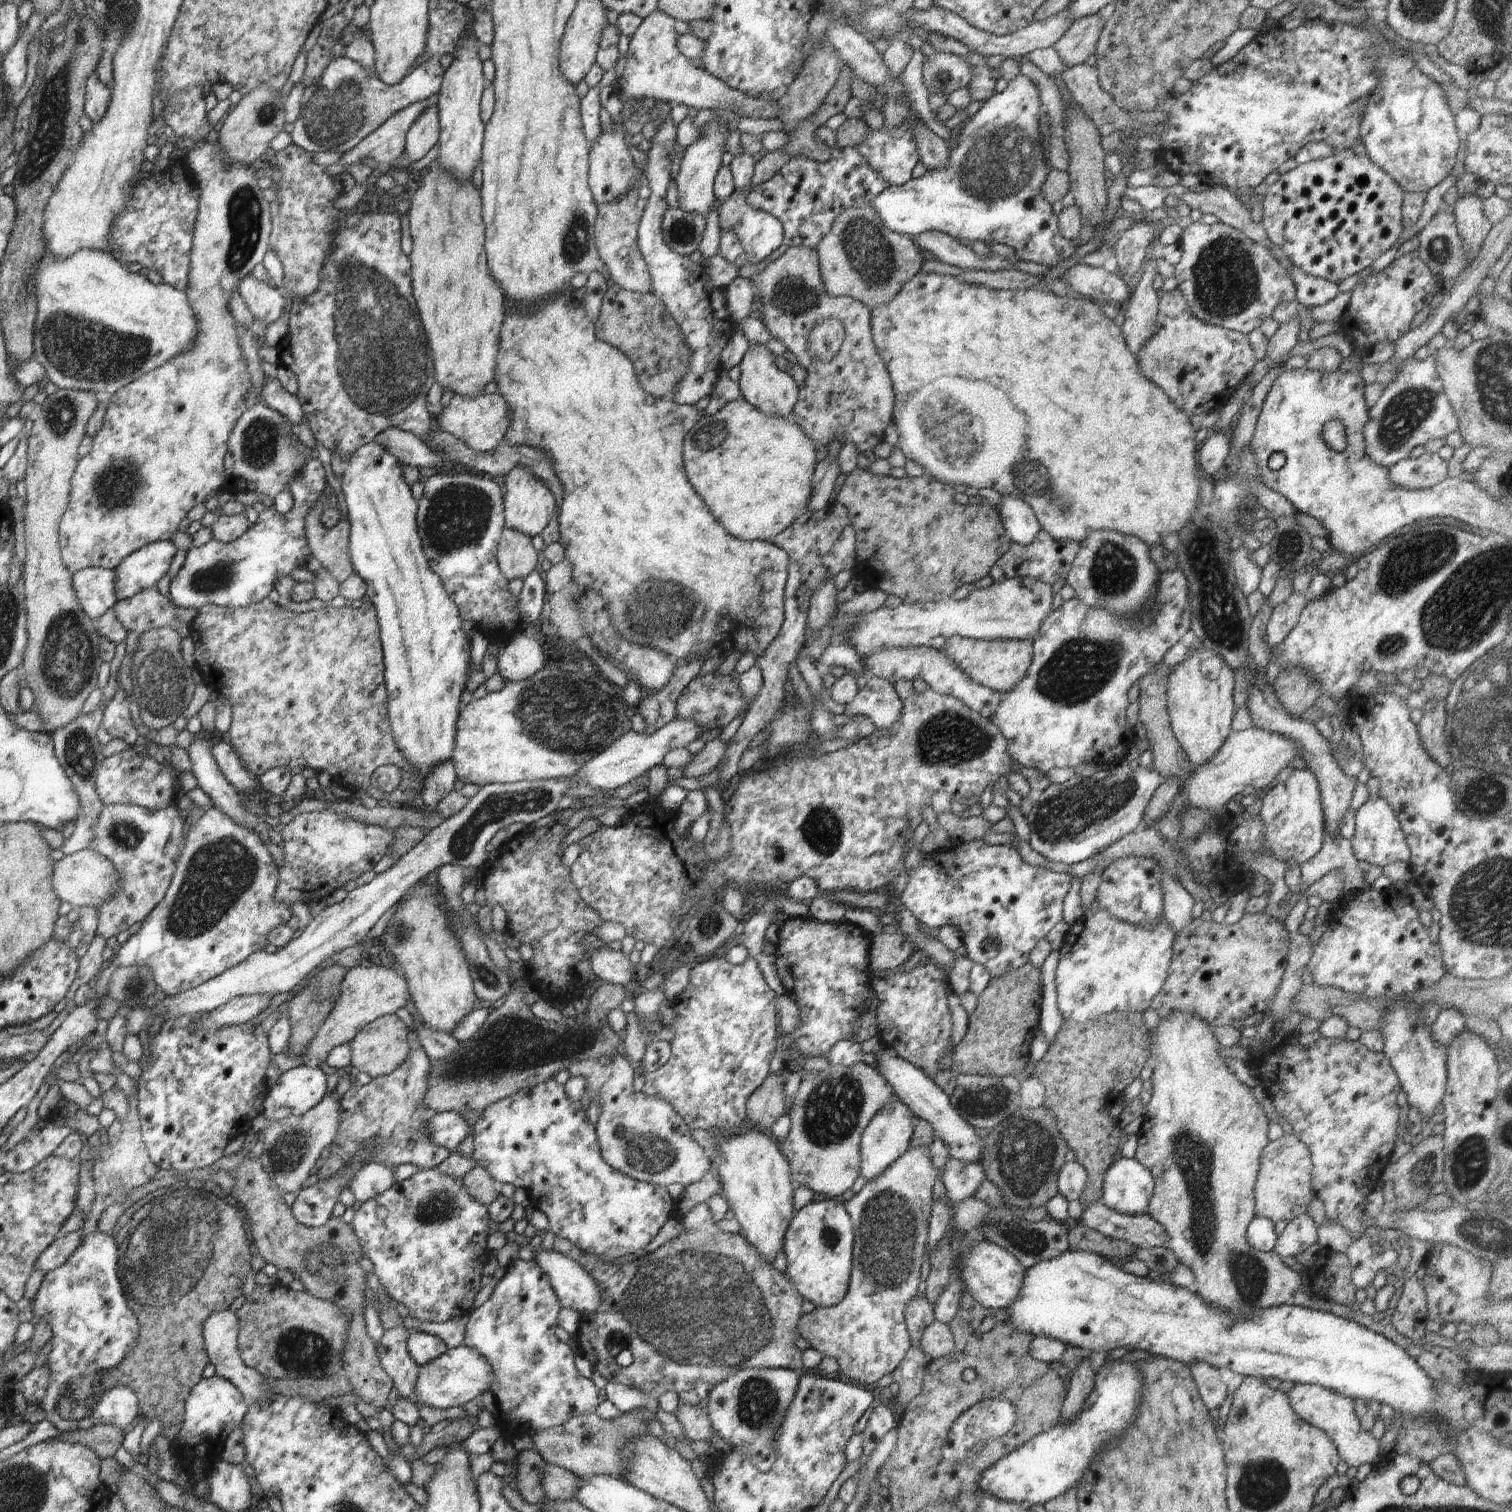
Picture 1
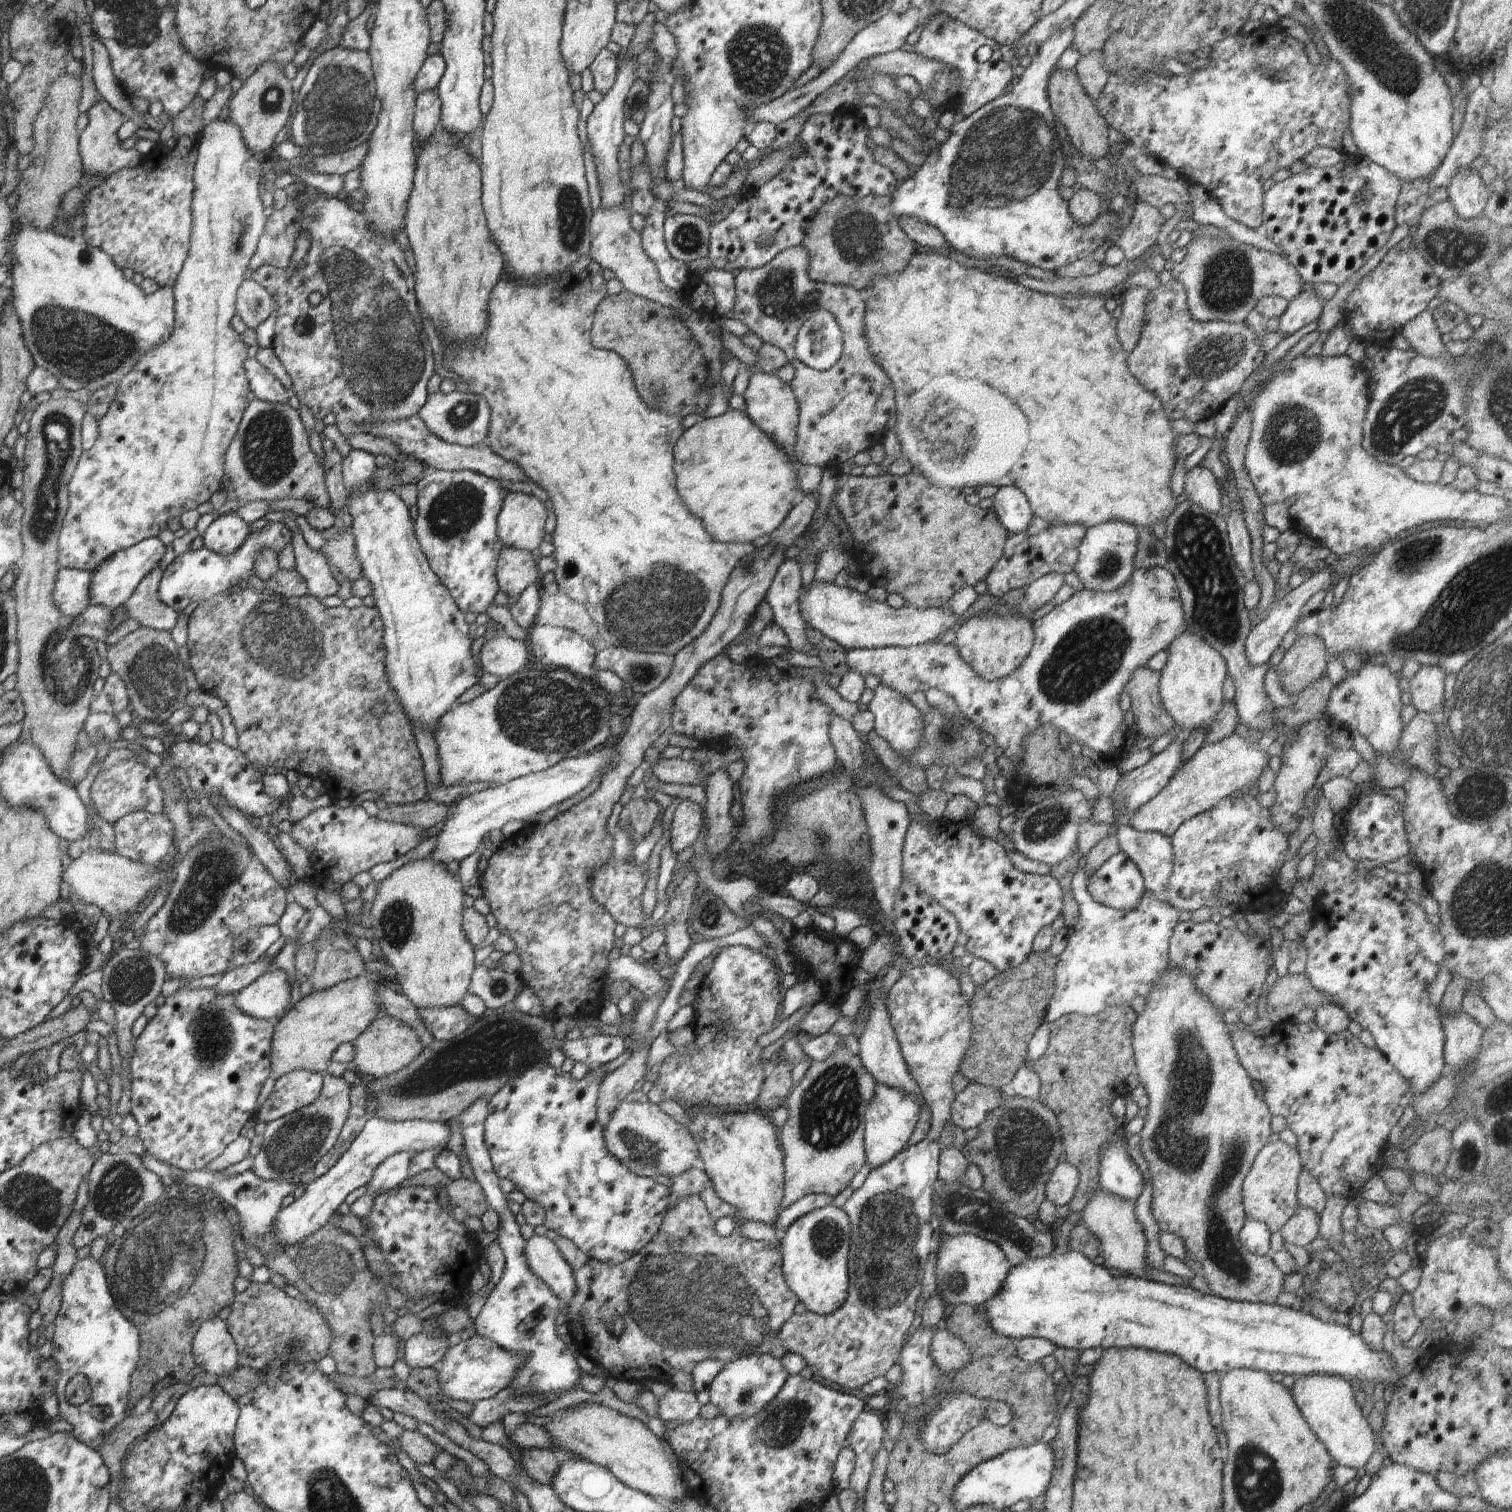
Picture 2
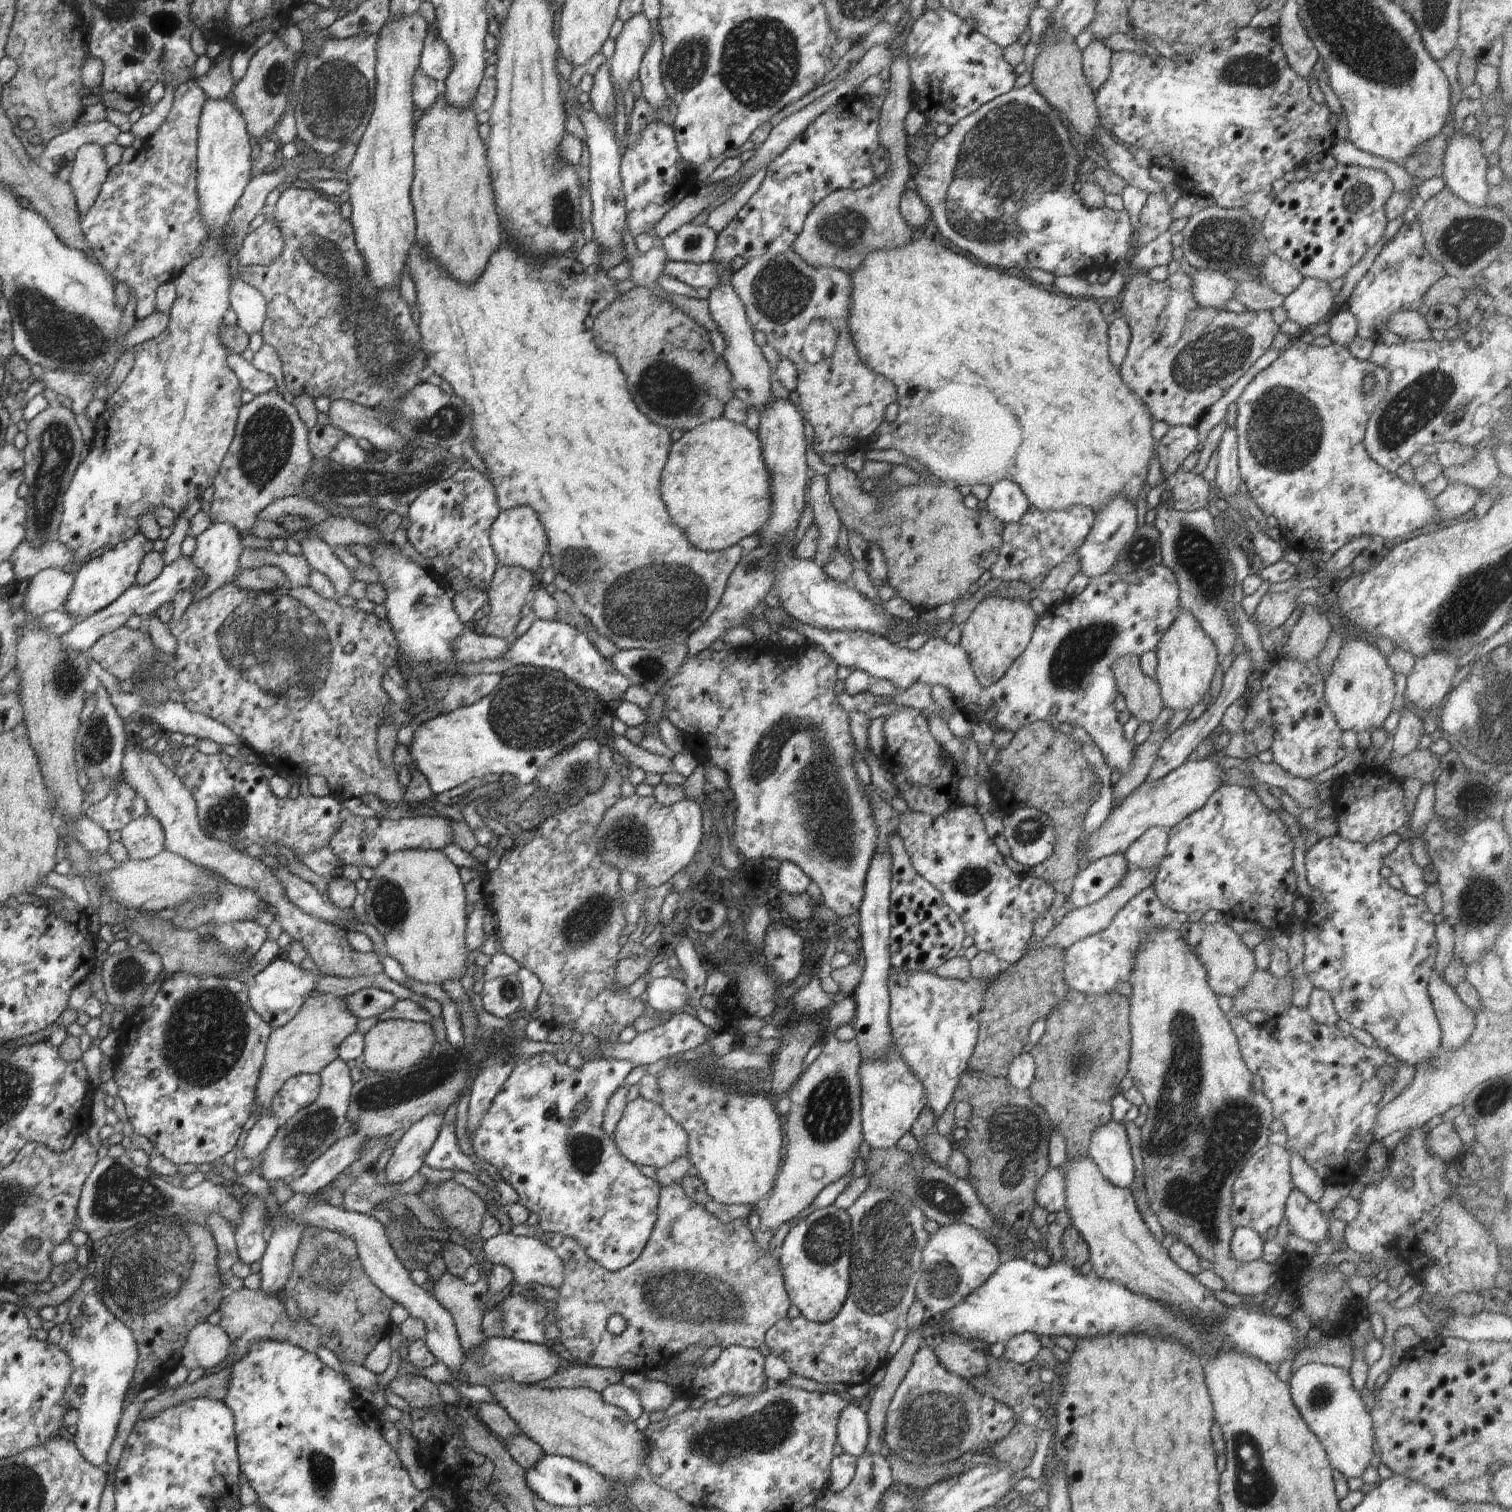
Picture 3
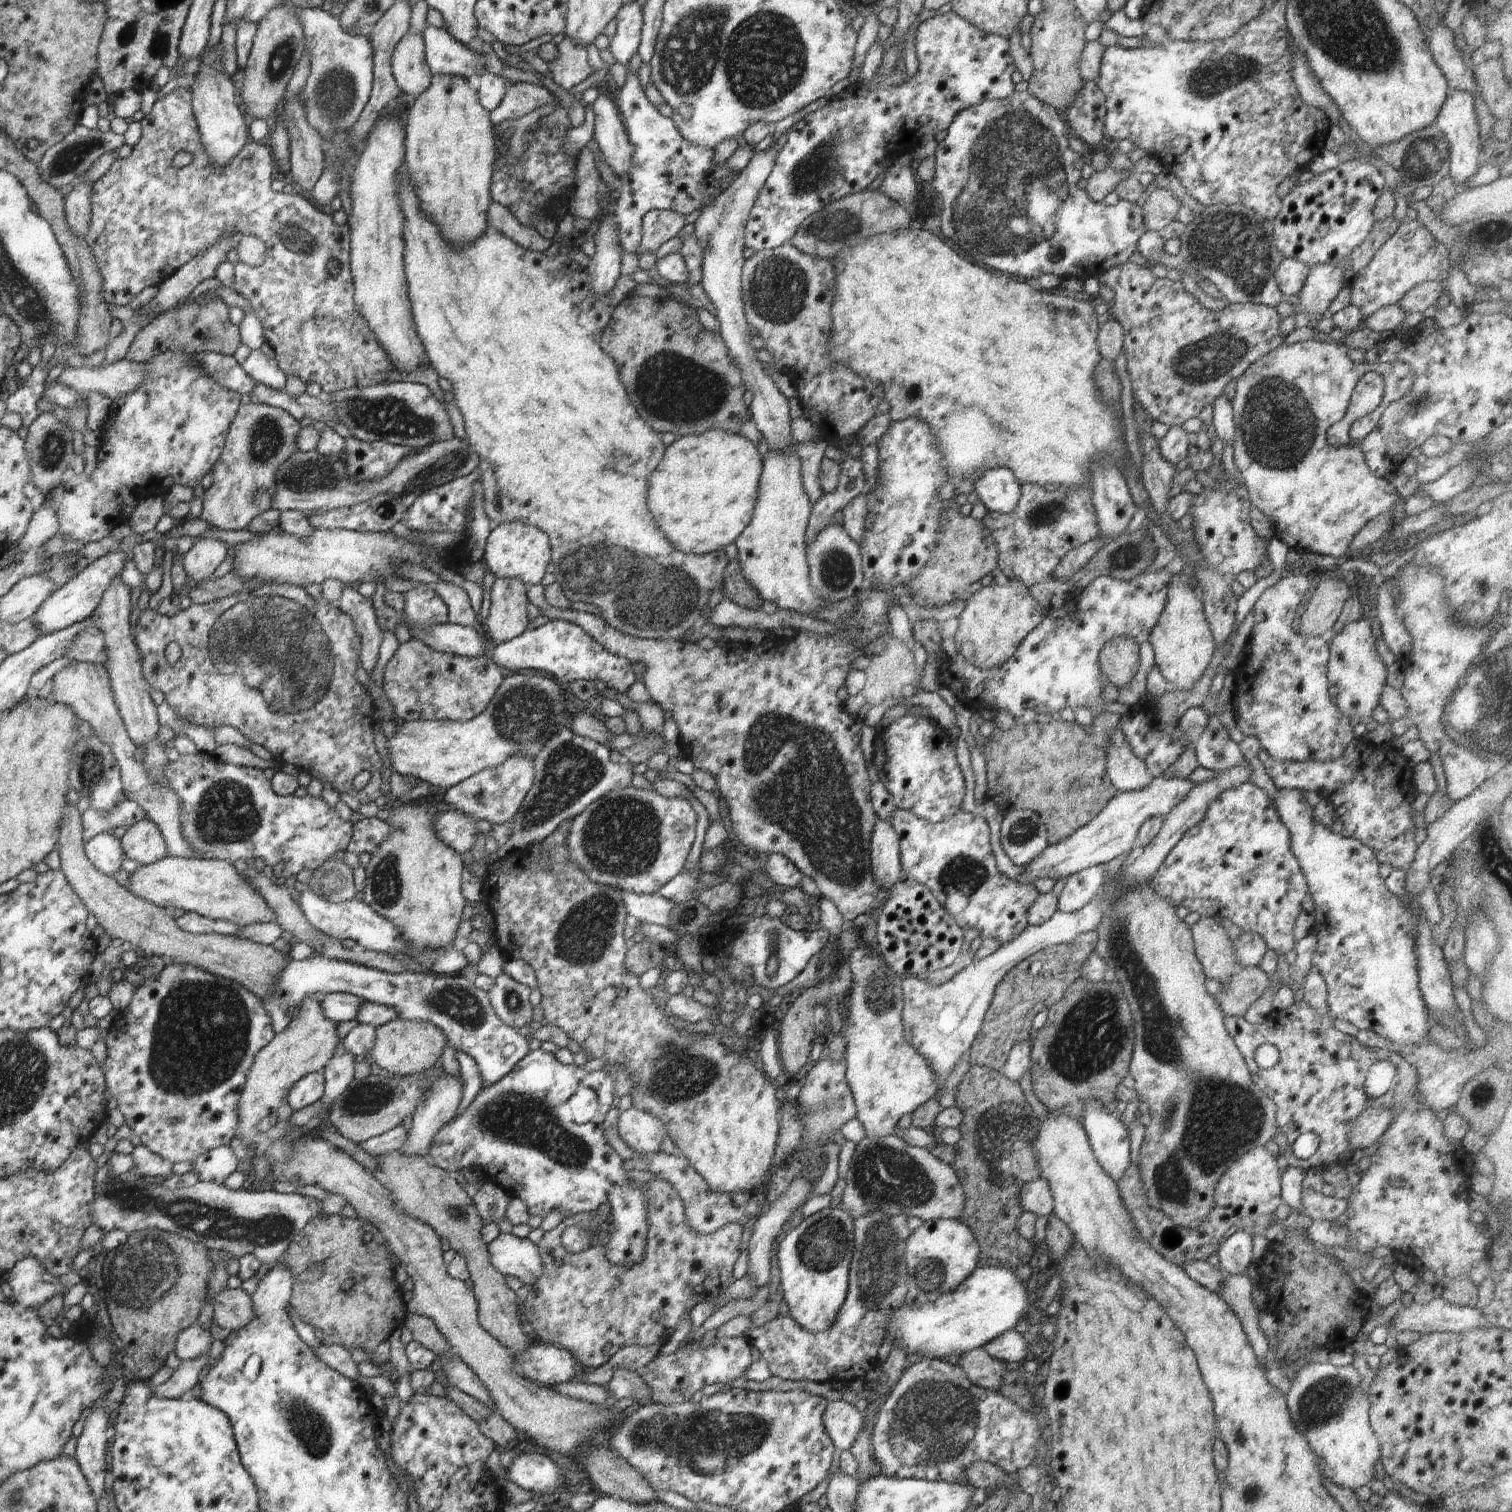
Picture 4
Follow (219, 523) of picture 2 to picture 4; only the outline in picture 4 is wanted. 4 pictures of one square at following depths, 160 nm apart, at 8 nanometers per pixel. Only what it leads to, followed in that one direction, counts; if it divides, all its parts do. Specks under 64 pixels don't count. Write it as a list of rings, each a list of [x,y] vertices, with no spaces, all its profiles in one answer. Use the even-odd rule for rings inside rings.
[[[200,538],[196,540],[189,552],[183,554],[182,567],[186,575],[196,582],[210,579],[214,571],[225,560],[229,544],[216,538]]]

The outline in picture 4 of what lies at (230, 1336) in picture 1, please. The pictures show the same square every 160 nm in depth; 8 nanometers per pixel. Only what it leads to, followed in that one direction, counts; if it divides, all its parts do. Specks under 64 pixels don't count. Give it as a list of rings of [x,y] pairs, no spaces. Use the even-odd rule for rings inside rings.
[[[192,1326],[177,1336],[174,1352],[180,1361],[194,1360],[198,1356],[209,1356],[212,1342],[208,1327]]]

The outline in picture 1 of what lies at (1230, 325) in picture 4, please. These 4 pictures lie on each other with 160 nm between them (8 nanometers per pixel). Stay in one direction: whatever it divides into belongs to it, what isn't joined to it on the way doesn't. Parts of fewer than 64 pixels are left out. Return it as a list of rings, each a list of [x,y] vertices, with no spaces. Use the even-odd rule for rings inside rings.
[[[1178,288],[1161,293],[1159,300],[1156,332],[1135,355],[1140,371],[1168,396],[1171,403],[1176,404],[1176,408],[1184,410],[1188,416],[1200,415],[1202,412],[1220,413],[1233,396],[1232,392],[1244,385],[1257,363],[1249,344],[1249,336],[1206,324],[1195,318]]]

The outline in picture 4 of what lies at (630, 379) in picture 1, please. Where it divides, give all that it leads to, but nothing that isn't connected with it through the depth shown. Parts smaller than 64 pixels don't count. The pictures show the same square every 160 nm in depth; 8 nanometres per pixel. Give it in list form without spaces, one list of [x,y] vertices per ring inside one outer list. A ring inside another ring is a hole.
[[[403,165],[400,168],[400,206],[404,212],[404,232],[402,232],[404,246],[406,246],[404,269],[413,322],[429,364],[440,377],[449,380],[452,384],[454,404],[460,410],[466,424],[468,434],[466,442],[472,446],[479,457],[478,472],[484,485],[484,514],[490,519],[491,529],[512,520],[520,520],[524,524],[540,528],[549,537],[551,561],[556,565],[553,574],[566,598],[569,601],[581,601],[599,608],[602,620],[610,628],[638,639],[680,639],[692,627],[702,623],[712,592],[720,590],[724,594],[724,570],[728,566],[729,559],[724,549],[701,555],[682,552],[668,540],[668,536],[664,536],[664,532],[658,528],[656,520],[652,518],[652,512],[648,510],[648,478],[650,478],[648,474],[652,475],[652,472],[658,468],[664,458],[666,446],[662,436],[641,420],[636,408],[628,400],[623,382],[620,381],[619,366],[600,348],[600,336],[610,322],[612,312],[622,300],[634,294],[637,283],[631,277],[620,274],[616,278],[616,286],[606,296],[596,296],[596,292],[592,292],[586,268],[567,255],[559,253],[558,256],[550,258],[545,252],[524,249],[491,227],[484,232],[484,236],[476,240],[476,244],[472,242],[464,248],[452,248],[452,244],[444,240],[436,224],[432,224],[428,216],[420,212],[420,202],[416,198],[418,198],[416,188],[412,186],[410,176]]]

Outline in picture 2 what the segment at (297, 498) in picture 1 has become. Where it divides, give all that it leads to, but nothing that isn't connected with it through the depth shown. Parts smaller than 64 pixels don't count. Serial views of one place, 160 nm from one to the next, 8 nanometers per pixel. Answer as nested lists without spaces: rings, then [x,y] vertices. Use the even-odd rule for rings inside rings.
[[[263,522],[256,527],[256,531],[248,534],[244,544],[232,554],[216,554],[214,550],[205,547],[201,550],[190,549],[164,570],[158,598],[176,613],[180,613],[187,611],[190,604],[212,599],[212,596],[220,596],[232,590],[250,589],[248,580],[256,576],[254,568],[260,552],[272,550],[278,555],[288,543],[292,542],[292,536],[291,529],[282,522]]]

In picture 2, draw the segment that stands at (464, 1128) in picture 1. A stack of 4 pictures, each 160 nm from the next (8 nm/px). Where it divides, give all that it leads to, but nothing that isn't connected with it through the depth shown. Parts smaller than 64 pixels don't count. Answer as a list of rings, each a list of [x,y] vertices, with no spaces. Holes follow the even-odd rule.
[[[370,1116],[364,1129],[352,1142],[343,1156],[323,1176],[306,1186],[306,1191],[288,1208],[277,1212],[274,1226],[274,1238],[280,1246],[298,1244],[325,1226],[332,1218],[345,1198],[357,1188],[366,1185],[374,1175],[374,1170],[390,1156],[402,1152],[420,1153],[434,1148],[445,1148],[451,1135],[448,1122],[430,1120],[385,1121]]]

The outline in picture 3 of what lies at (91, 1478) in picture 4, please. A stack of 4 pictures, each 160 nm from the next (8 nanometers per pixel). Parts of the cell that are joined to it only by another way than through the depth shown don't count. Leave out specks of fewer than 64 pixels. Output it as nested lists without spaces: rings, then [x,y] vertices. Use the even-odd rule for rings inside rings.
[[[89,1271],[80,1288],[69,1298],[68,1318],[61,1324],[57,1346],[68,1354],[72,1376],[64,1392],[69,1409],[78,1410],[76,1448],[95,1466],[104,1466],[124,1412],[126,1392],[132,1384],[138,1364],[138,1346],[132,1330],[116,1319],[98,1298],[95,1277]]]

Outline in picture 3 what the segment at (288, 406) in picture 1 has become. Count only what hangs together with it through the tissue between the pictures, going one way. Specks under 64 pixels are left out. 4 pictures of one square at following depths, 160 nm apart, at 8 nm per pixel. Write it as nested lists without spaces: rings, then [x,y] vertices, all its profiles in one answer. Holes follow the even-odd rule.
[[[232,353],[228,356],[228,368],[232,368],[232,372],[238,376],[242,389],[254,396],[266,395],[277,386],[274,376],[257,370],[252,362],[242,358],[240,354]]]

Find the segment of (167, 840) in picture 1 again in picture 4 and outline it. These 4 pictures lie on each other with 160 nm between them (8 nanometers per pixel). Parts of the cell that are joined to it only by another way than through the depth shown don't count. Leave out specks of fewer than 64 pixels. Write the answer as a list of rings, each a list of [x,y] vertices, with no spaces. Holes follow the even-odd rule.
[[[147,818],[130,826],[120,844],[124,855],[140,865],[153,864],[169,855],[160,830]]]

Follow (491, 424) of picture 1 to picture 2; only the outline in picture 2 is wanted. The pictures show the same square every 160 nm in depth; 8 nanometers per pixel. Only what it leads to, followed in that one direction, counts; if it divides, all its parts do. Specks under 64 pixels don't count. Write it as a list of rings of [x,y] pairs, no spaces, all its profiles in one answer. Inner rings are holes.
[[[439,391],[435,394],[429,394],[426,404],[423,408],[420,408],[417,416],[424,420],[426,428],[434,436],[438,436],[444,442],[470,447],[481,444],[481,440],[488,436],[492,414],[490,414],[488,402],[478,394],[457,391],[451,394],[443,394]]]

